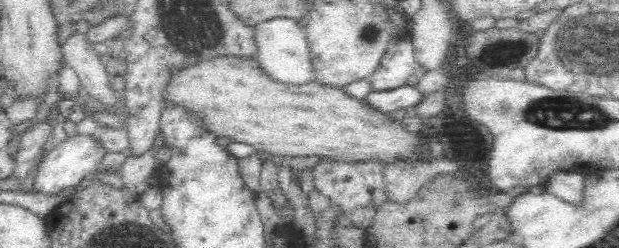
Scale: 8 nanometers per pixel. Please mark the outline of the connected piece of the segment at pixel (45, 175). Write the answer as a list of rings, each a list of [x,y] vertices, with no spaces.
[[[77,134],[68,137],[62,144],[53,147],[44,154],[37,168],[38,173],[33,175],[35,178],[33,192],[42,196],[56,196],[70,186],[75,187],[81,182],[81,179],[93,173],[101,165],[100,160],[103,153],[98,142],[94,141],[93,136],[85,137]]]

